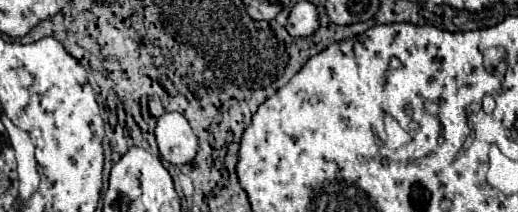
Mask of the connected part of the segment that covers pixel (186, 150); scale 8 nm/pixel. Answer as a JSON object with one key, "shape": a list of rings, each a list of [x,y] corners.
{"shape":[[[164,113],[158,119],[154,133],[162,159],[170,161],[172,165],[184,165],[194,159],[198,141],[182,113]]]}

